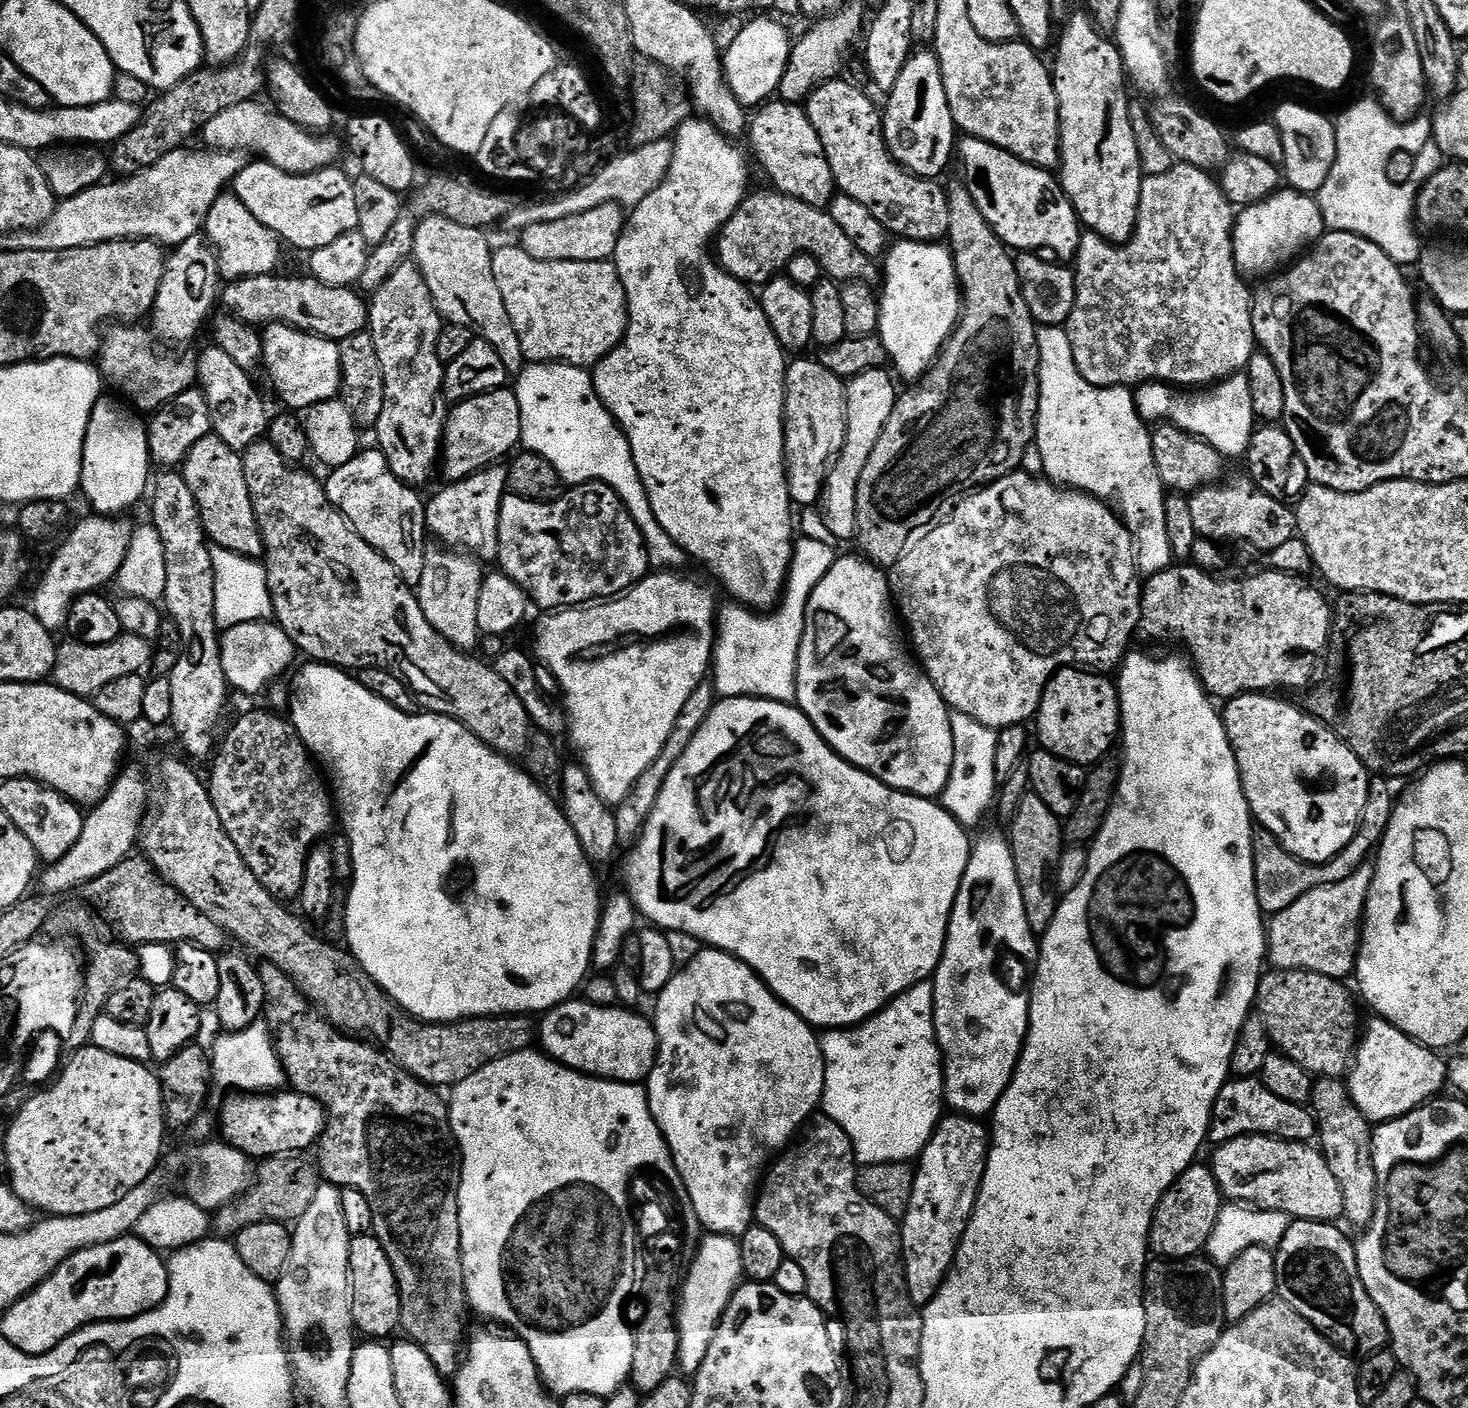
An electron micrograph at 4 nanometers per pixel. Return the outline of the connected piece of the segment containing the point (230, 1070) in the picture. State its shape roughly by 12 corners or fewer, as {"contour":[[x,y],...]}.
{"contour":[[263,1022],[220,1034],[214,1084],[240,1094],[285,1087]]}

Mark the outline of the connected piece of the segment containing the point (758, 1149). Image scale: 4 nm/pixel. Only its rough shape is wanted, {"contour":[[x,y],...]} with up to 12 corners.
{"contour":[[705,947],[646,1091],[697,1220],[739,1238],[821,1107],[820,1036]]}

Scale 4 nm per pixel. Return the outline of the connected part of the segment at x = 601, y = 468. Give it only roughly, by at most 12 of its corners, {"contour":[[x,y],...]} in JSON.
{"contour":[[529,363],[514,391],[522,444],[565,485],[622,498],[648,562],[680,570],[592,377]]}

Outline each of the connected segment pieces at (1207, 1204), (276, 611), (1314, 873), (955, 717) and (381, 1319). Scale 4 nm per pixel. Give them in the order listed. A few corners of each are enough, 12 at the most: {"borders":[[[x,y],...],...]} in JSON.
{"borders":[[[1190,1165],[1158,1202],[1149,1249],[1208,1247],[1221,1207],[1211,1167]],[[242,455],[297,653],[386,670],[501,756],[534,725],[319,479]],[[1252,830],[1261,913],[1350,878],[1377,851],[1350,841],[1324,864],[1290,854],[1270,830]],[[952,712],[954,766],[942,793],[959,824],[998,796],[997,729]],[[376,1237],[350,1242],[348,1297],[361,1337],[400,1328],[398,1282]]]}

